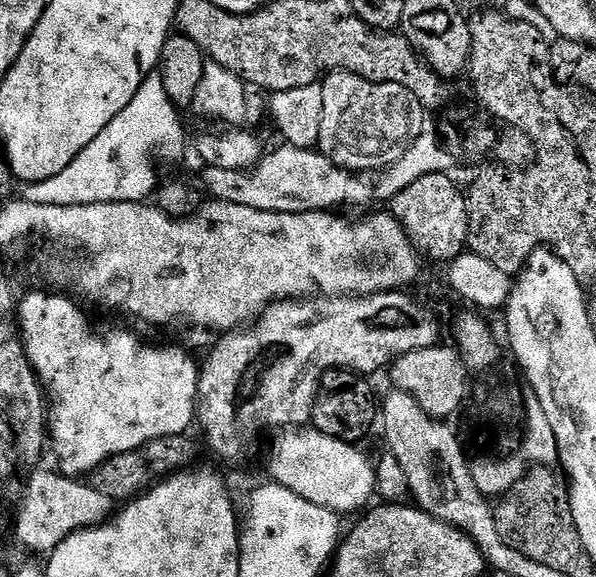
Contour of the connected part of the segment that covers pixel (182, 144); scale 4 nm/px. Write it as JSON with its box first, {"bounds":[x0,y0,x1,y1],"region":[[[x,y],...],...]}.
{"bounds":[24,70,186,206],"region":[[[156,70],[136,90],[136,98],[100,130],[100,134],[60,174],[48,178],[44,182],[26,184],[24,199],[37,204],[52,206],[76,206],[77,204],[136,204],[155,195],[159,187],[158,172],[154,169],[154,156],[162,160],[178,160],[186,152],[186,132],[182,129],[182,120],[178,117],[179,109],[168,98],[164,90],[162,75]]]}

